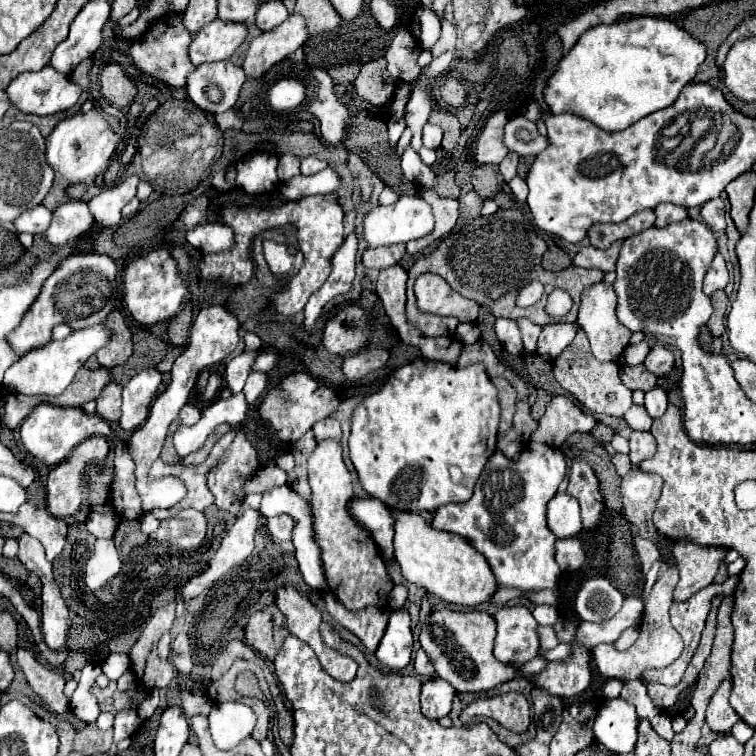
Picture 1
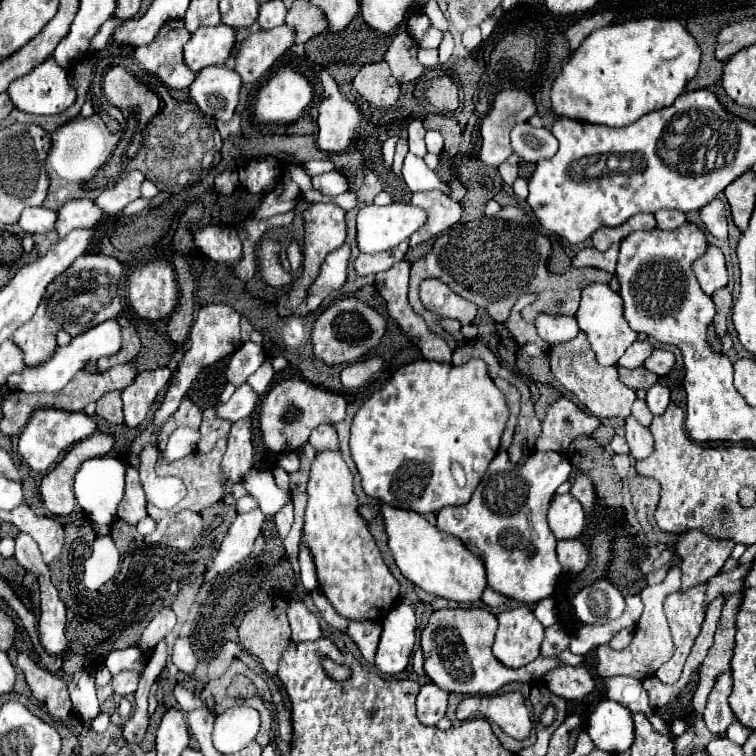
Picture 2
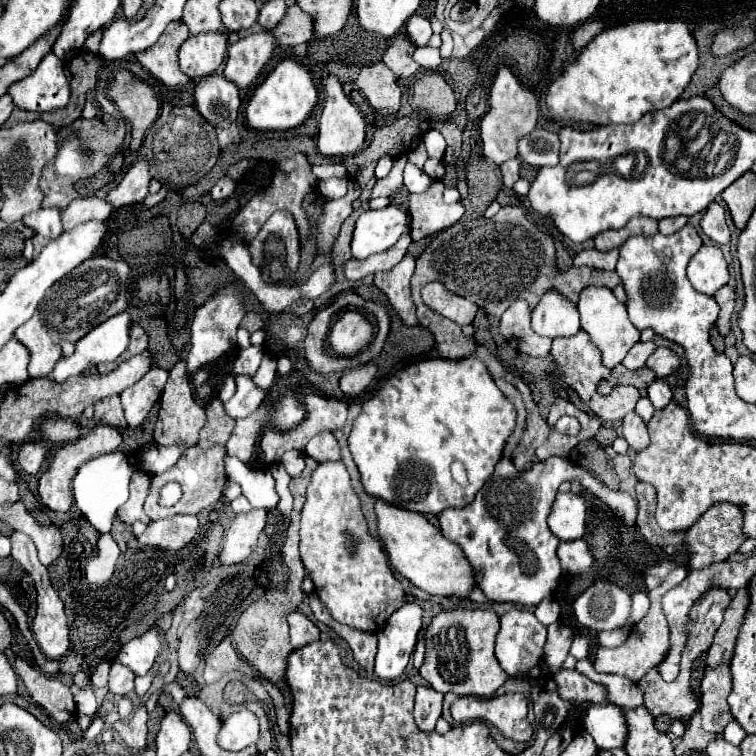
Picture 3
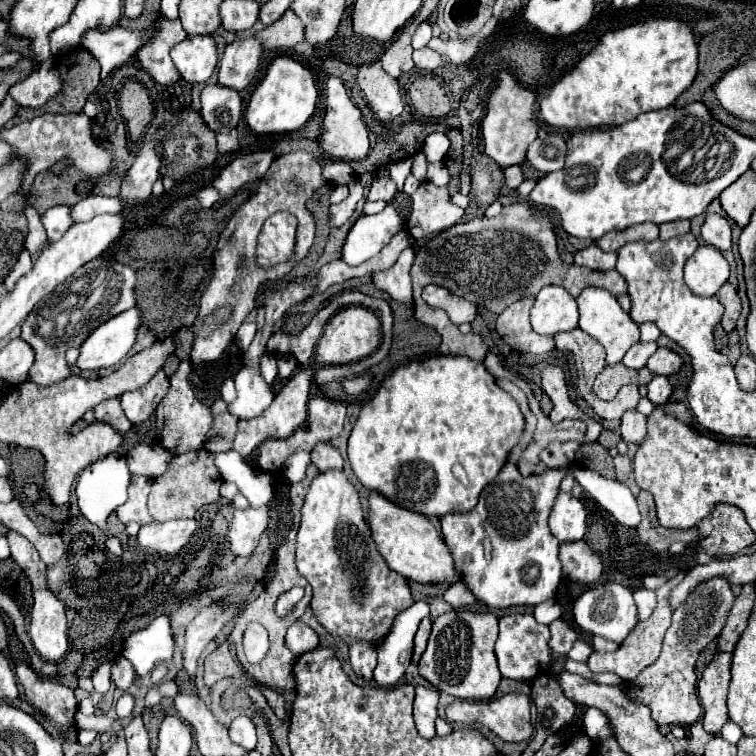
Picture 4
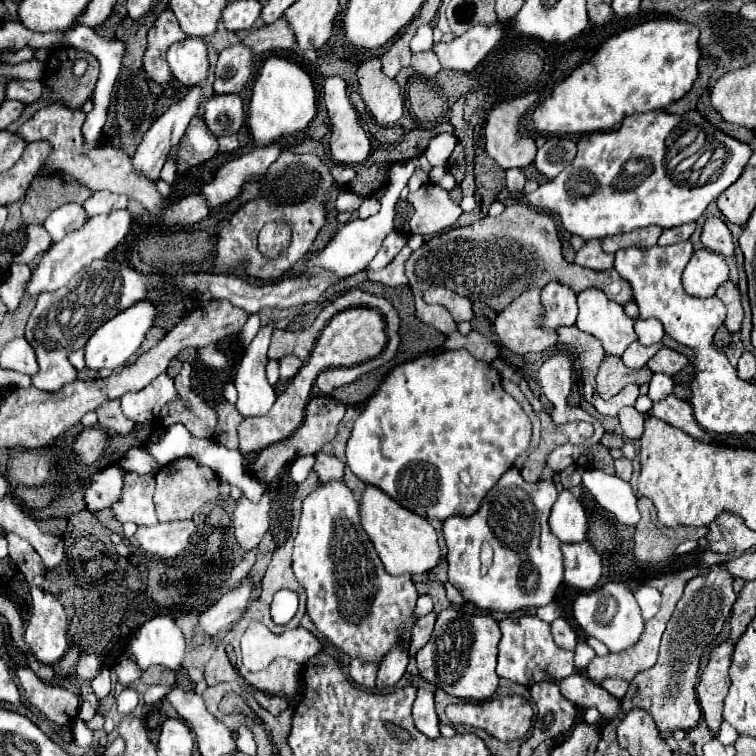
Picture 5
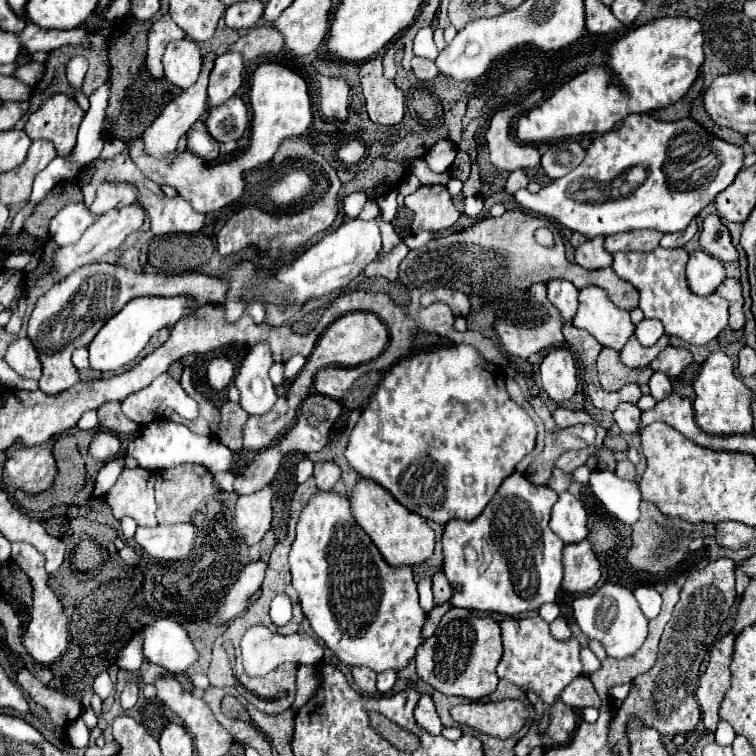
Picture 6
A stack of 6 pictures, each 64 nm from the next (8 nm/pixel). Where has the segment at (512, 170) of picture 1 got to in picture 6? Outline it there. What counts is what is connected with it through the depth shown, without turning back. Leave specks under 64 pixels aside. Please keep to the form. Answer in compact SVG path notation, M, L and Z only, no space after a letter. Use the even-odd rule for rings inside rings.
M514 170L514 172L510 172L508 184L506 184L506 190L508 190L510 194L514 194L514 192L518 192L520 188L526 188L526 186L528 186L528 176L524 174L524 170Z

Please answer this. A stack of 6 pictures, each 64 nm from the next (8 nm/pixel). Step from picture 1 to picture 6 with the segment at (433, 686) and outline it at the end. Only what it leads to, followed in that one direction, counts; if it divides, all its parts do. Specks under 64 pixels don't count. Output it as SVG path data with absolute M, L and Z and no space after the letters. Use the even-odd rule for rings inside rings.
M420 694L420 700L414 708L414 718L416 718L418 726L424 728L426 732L430 732L432 736L438 736L444 728L438 714L436 714L436 708L434 708L434 702L432 702L430 694Z

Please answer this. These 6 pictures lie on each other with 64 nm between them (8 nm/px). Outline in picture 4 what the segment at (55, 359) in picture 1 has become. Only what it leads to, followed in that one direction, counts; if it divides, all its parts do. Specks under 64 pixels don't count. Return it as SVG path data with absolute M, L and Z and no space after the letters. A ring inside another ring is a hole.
M134 306L120 316L100 324L80 346L80 356L72 366L74 372L114 366L132 350L136 330L140 328L140 308Z

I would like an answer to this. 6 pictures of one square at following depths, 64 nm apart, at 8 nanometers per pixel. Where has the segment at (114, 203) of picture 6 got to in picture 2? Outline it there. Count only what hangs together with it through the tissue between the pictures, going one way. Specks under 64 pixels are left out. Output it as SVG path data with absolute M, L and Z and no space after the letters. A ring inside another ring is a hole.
M70 200L58 210L54 228L58 238L64 238L76 228L92 228L100 218L100 208L96 208L92 200Z

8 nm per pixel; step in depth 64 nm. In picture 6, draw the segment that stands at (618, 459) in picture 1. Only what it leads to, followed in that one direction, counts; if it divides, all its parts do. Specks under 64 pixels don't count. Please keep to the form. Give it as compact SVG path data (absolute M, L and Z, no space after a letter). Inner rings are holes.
M622 460L622 462L616 464L616 474L618 474L620 478L634 480L634 476L636 476L636 468L634 468L634 464L632 464L630 460Z

